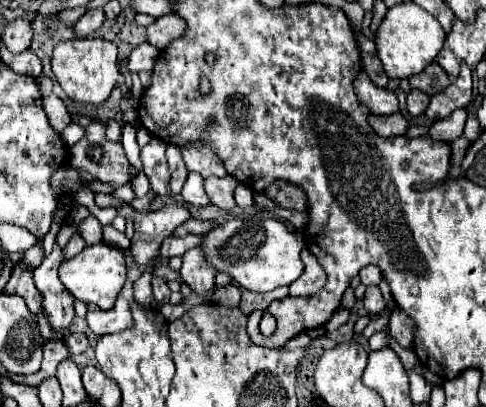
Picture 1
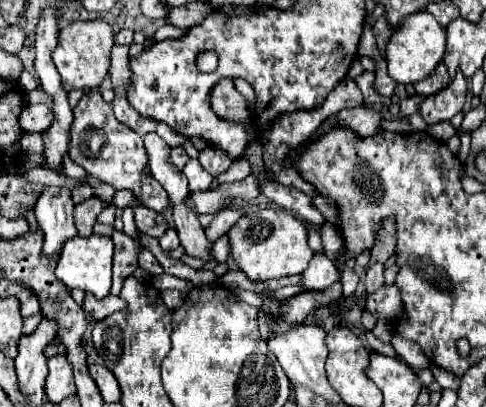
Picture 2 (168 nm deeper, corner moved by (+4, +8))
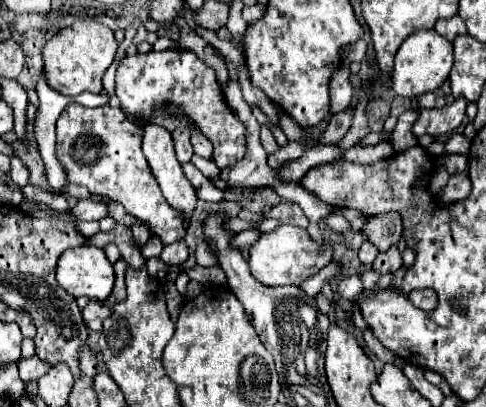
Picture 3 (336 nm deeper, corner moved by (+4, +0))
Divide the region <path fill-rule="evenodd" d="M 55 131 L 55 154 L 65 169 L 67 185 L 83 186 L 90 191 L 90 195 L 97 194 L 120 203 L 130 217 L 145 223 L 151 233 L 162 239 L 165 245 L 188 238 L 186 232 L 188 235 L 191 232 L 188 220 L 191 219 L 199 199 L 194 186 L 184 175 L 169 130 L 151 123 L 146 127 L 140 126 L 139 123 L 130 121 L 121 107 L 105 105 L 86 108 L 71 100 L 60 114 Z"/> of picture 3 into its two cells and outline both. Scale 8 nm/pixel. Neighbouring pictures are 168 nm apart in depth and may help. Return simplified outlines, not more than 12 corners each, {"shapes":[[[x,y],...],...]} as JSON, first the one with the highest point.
{"shapes":[[[71,100],[56,126],[67,185],[120,203],[165,245],[188,238],[123,108]],[[144,127],[141,148],[170,207],[190,220],[199,199],[171,132]]]}

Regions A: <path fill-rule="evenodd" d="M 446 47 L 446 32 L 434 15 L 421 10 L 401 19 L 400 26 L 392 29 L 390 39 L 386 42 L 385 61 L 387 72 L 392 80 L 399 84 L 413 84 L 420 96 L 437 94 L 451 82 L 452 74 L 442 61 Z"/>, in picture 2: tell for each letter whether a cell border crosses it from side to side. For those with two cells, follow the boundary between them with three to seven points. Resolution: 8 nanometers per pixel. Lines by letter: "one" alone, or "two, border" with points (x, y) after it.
A: two, border (440, 60), (430, 73), (413, 84)

